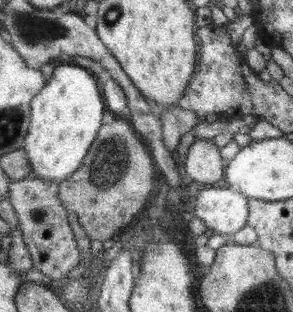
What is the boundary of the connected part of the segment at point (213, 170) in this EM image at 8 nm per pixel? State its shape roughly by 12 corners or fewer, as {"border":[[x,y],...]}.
{"border":[[196,138],[185,150],[189,181],[224,178],[224,160],[212,139]]}

